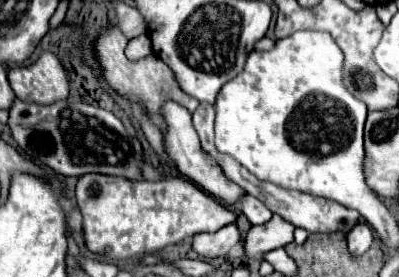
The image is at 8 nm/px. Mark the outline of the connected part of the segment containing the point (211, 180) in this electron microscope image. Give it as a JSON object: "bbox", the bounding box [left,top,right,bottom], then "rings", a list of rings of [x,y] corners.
{"bbox":[162,101,246,205],"rings":[[[166,101],[164,107],[162,107],[162,115],[168,123],[168,131],[166,131],[166,149],[170,153],[170,157],[176,161],[178,165],[178,171],[188,177],[192,183],[196,183],[200,189],[204,189],[208,195],[212,195],[214,199],[218,199],[220,203],[224,205],[236,205],[244,195],[246,191],[240,189],[236,183],[228,181],[220,169],[220,165],[208,155],[204,153],[204,149],[200,147],[200,141],[198,141],[198,133],[196,129],[192,127],[192,117],[190,117],[190,111],[174,101]]]}

